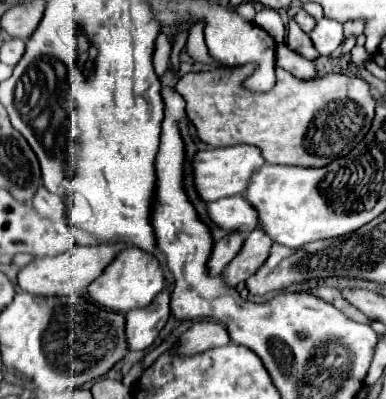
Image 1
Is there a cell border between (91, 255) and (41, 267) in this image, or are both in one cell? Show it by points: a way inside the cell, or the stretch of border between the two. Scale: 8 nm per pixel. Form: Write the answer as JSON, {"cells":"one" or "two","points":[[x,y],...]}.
{"cells":"one","points":[[54,269]]}

